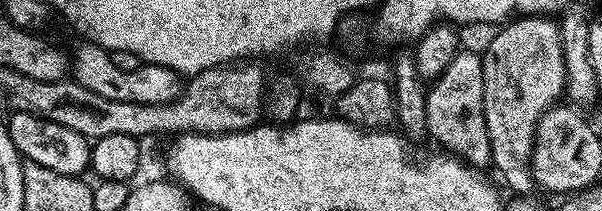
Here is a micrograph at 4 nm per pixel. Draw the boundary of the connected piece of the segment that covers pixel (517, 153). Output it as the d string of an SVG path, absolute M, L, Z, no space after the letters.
M529 16L514 21L518 23L507 24L504 32L496 33L489 40L490 47L481 54L484 77L482 107L485 109L485 127L489 133L491 162L518 195L526 195L534 187L530 155L538 122L543 112L565 92L561 36L559 28L548 20L546 17Z

